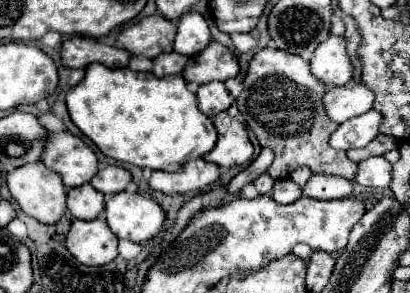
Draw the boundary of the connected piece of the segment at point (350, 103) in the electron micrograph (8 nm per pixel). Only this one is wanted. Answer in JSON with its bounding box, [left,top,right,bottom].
[323,83,373,123]

